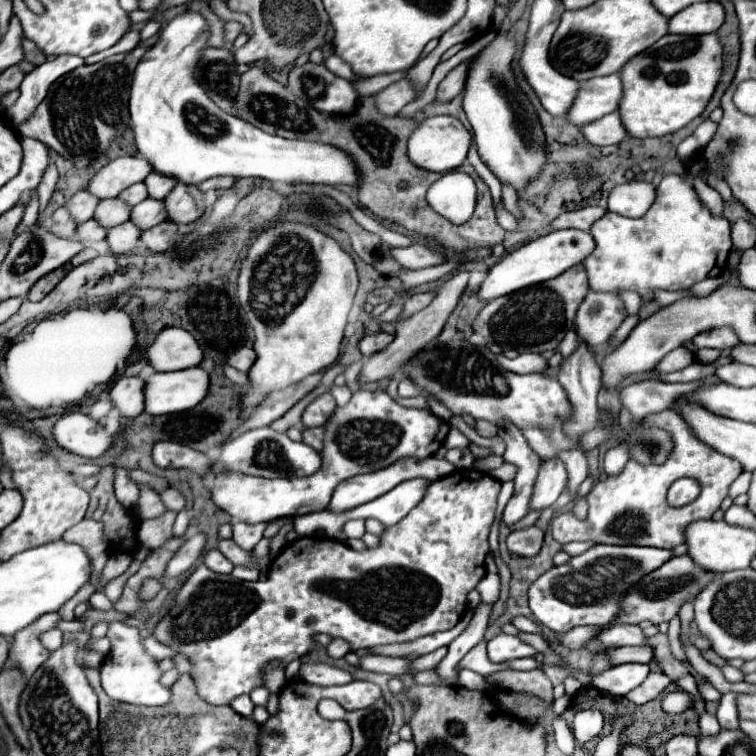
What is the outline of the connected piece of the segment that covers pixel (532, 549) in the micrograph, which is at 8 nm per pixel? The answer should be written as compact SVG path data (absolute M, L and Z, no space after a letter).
M527 527L521 531L513 531L507 537L507 547L513 555L533 557L539 553L543 545L543 531L539 527Z

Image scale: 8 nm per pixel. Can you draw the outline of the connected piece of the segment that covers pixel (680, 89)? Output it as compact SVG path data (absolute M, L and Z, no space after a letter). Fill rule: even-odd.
M717 33L665 35L653 47L633 57L621 71L623 101L619 113L631 137L661 137L675 133L699 117L711 101L723 73L723 45Z

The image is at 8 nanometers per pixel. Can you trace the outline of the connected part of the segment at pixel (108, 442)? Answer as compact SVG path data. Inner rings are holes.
M79 411L63 415L55 423L53 437L63 449L93 459L101 457L113 445L113 435L109 435L99 421Z

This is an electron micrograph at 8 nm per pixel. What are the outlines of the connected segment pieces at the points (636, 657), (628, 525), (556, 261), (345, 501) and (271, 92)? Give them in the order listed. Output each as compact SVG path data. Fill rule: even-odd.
M599 647L599 651L609 657L611 665L649 663L653 659L653 649L651 647L619 647L619 649L603 649L603 647Z
M673 409L647 415L641 427L649 425L667 429L671 433L673 451L669 453L667 461L663 465L641 465L637 461L627 461L625 469L619 475L609 475L587 493L585 499L589 505L589 513L585 521L577 519L573 513L561 513L551 521L551 533L555 541L559 541L561 545L571 541L593 541L605 545L649 545L673 549L685 543L685 529L691 521L713 517L721 501L727 497L731 483L743 471L739 461L701 443L695 435L691 435L689 425ZM681 477L693 477L695 481L699 481L701 495L693 503L673 509L665 497L671 483Z
M563 229L563 231L553 231L545 237L539 237L535 241L529 241L509 253L505 253L487 273L477 297L483 301L491 301L495 297L519 291L523 287L529 285L537 285L543 281L549 281L557 275L561 275L563 271L571 269L577 263L583 263L583 259L587 255L591 255L595 249L595 241L591 237L591 233L587 231L579 231L579 229Z
M409 457L409 459L397 461L395 465L389 465L387 469L379 469L379 471L375 471L375 473L365 473L365 475L355 475L355 477L351 477L351 479L339 483L327 509L329 509L329 511L335 511L335 513L347 511L347 509L353 509L353 507L357 507L357 505L363 505L363 503L367 503L367 501L373 501L373 499L385 495L387 491L391 491L393 487L397 487L399 483L403 483L403 481L407 481L407 479L425 477L425 479L433 479L433 481L435 481L435 479L441 479L441 477L451 475L453 471L455 471L455 467L453 467L449 461L445 461L445 459L429 457L429 459L423 459L423 461L415 461L415 459Z
M253 67L241 75L241 87L235 99L235 109L247 123L271 135L339 145L339 149L347 151L359 165L361 173L359 203L365 209L369 209L375 217L399 223L407 231L429 235L441 247L453 251L469 251L503 243L505 231L499 227L495 219L489 187L483 183L483 179L475 173L475 169L469 163L465 163L465 173L471 175L477 183L477 207L473 217L465 225L453 225L429 207L425 193L431 187L431 183L437 181L441 175L415 167L407 157L407 137L411 137L415 125L419 125L417 119L405 119L399 115L383 117L379 109L375 109L375 101L371 101L371 97L363 97L357 109L349 115L319 113L313 105L307 105L307 101L295 97L285 85L275 81L261 67Z

